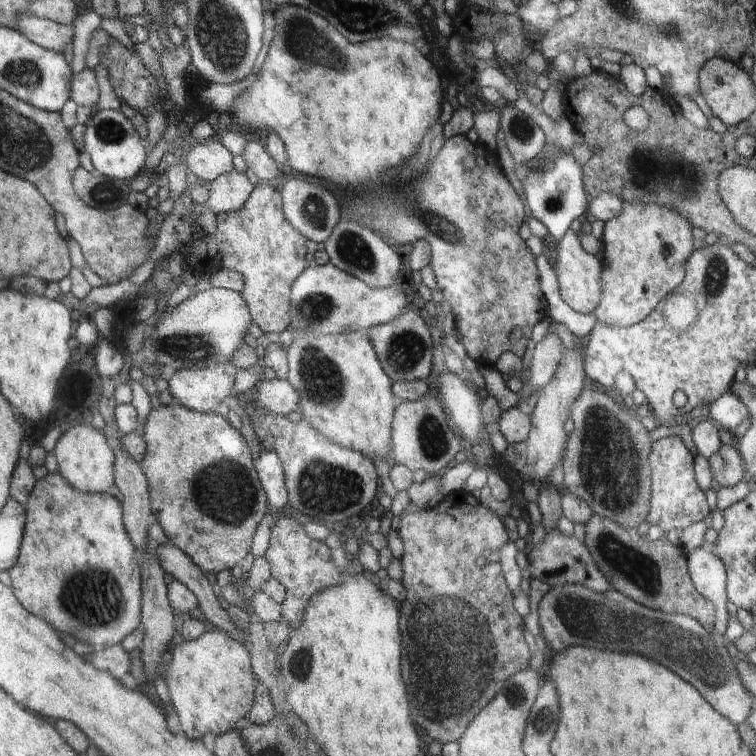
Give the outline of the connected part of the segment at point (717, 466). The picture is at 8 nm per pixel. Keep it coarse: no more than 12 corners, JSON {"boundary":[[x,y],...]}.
{"boundary":[[723,445],[709,465],[720,488],[747,478],[741,454]]}

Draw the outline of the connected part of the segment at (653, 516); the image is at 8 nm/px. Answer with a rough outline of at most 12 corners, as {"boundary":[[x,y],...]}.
{"boundary":[[680,438],[654,441],[645,527],[666,534],[708,516],[694,455]]}

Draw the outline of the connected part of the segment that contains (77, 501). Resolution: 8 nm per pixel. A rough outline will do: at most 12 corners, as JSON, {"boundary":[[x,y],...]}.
{"boundary":[[61,473],[27,507],[18,598],[100,648],[143,624],[118,498]]}

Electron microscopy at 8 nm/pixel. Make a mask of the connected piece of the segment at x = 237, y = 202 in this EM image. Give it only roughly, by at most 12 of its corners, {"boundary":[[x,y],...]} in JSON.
{"boundary":[[234,170],[211,183],[216,214],[240,210],[254,187]]}

